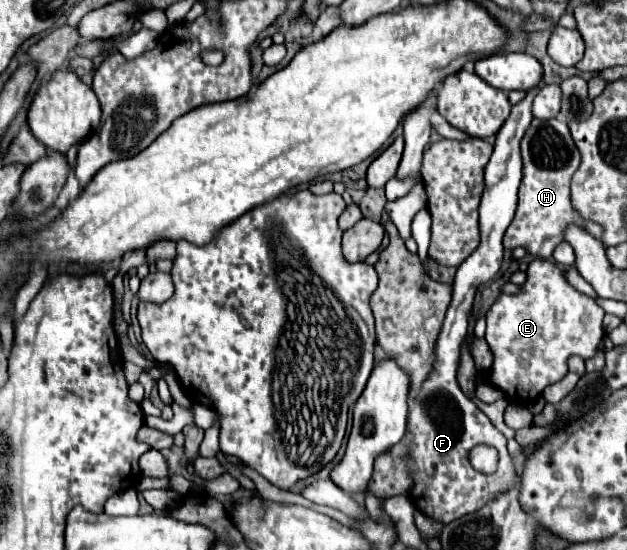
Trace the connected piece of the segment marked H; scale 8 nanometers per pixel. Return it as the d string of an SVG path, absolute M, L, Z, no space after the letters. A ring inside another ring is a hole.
M534 119L522 139L522 161L524 169L518 191L518 209L516 217L506 229L504 249L510 251L514 247L524 247L534 257L550 259L554 247L564 241L566 227L574 223L582 225L584 231L592 233L592 237L600 241L604 227L592 221L584 221L584 217L576 213L570 201L570 181L576 169L580 167L580 151L572 141L568 125L558 119Z

